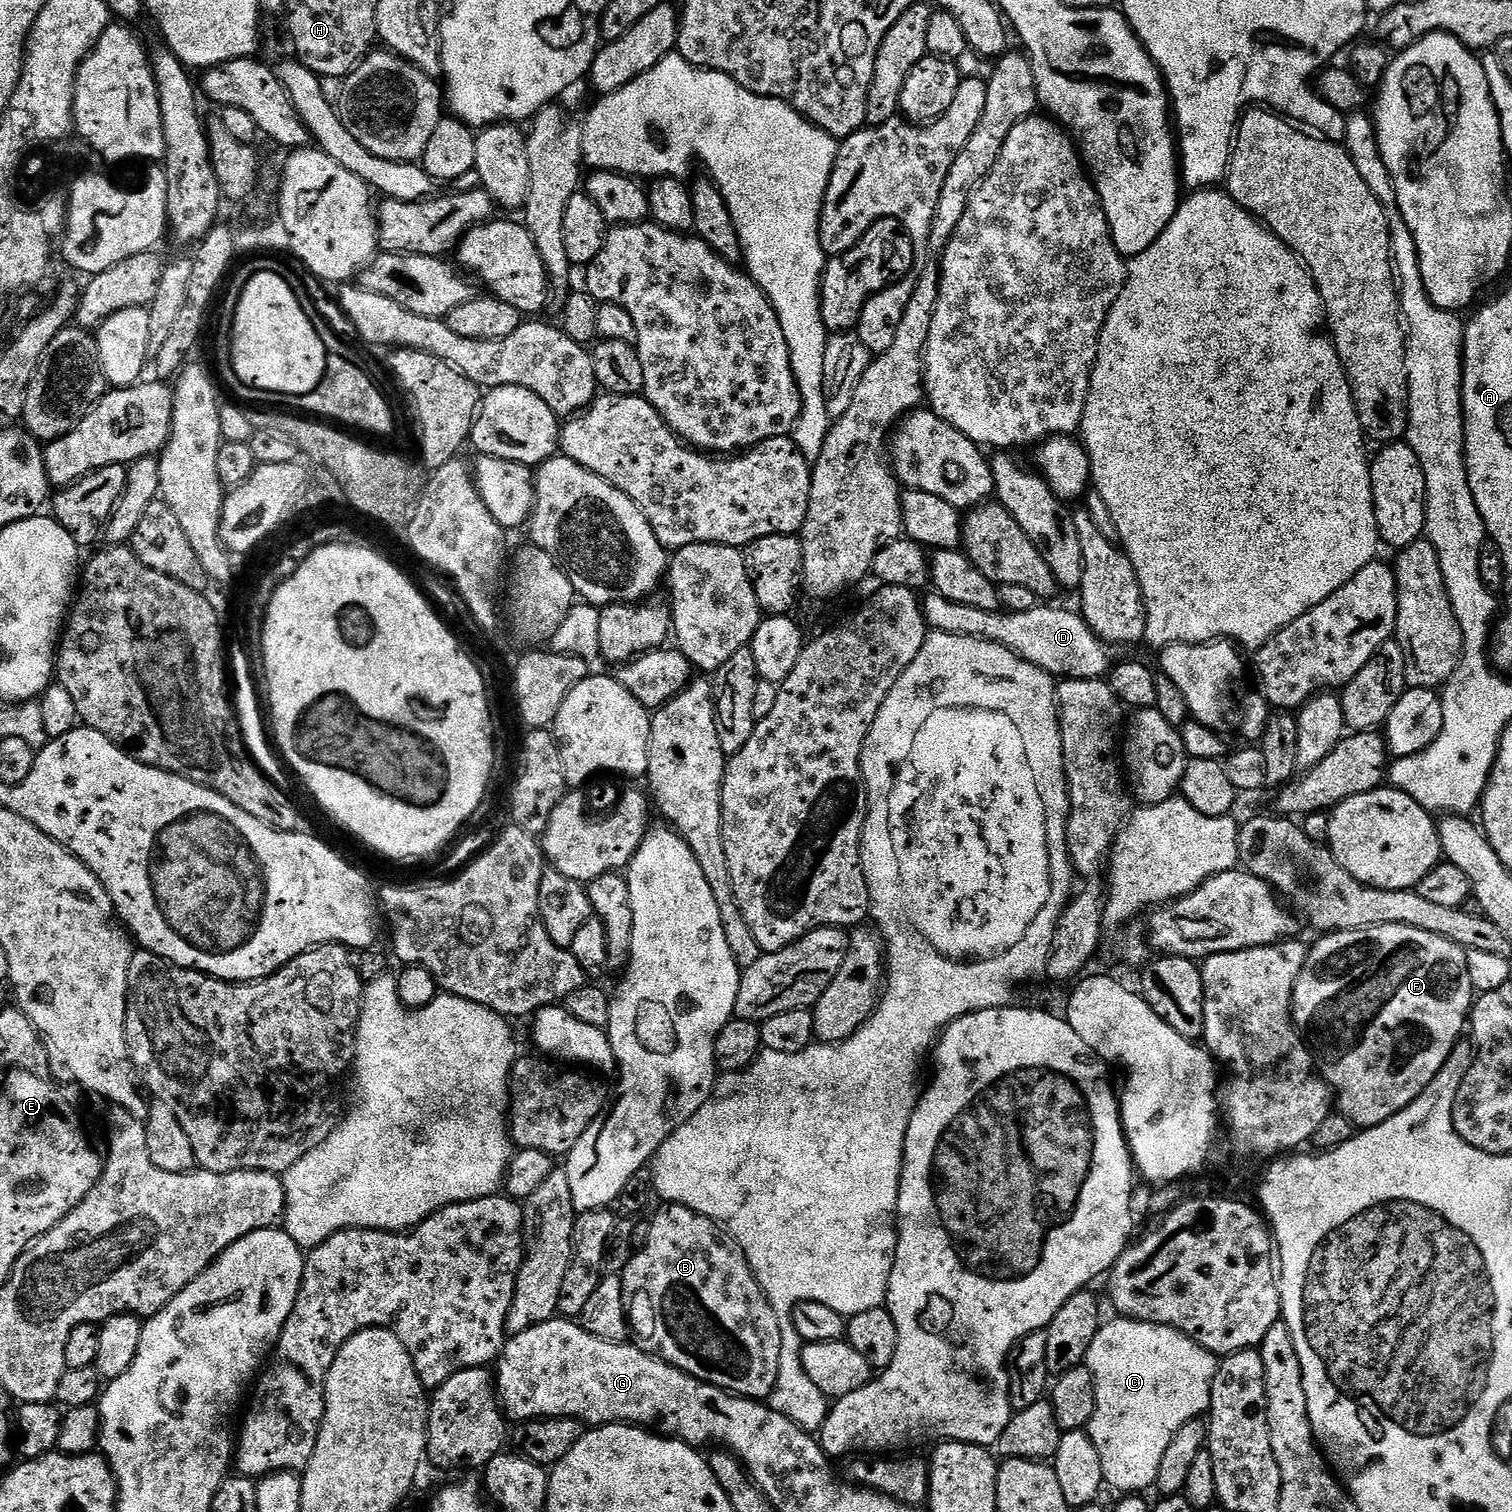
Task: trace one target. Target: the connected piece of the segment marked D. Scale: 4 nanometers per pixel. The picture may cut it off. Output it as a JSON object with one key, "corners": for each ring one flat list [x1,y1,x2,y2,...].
{"corners":[[934,590,923,597,924,620,932,632,945,632,951,636,969,636,989,640,1017,652,1026,662,1049,672,1053,678,1070,680,1099,680,1112,671,1113,649,1090,630,1079,611,1037,606,1025,612,1007,610,978,610,975,606,962,606,950,598,942,598]]}

